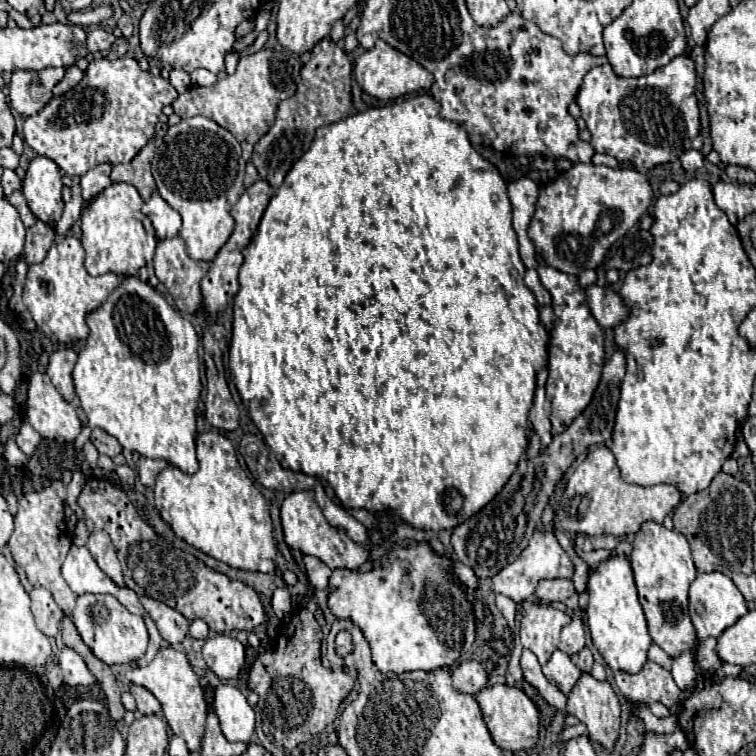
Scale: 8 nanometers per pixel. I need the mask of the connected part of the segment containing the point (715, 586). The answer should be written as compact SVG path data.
M720 571L714 573L698 573L696 579L690 585L688 595L688 615L692 619L692 625L696 629L696 637L702 641L706 637L718 637L724 629L734 625L742 615L748 613L746 599L738 591L738 587L732 583L732 579Z

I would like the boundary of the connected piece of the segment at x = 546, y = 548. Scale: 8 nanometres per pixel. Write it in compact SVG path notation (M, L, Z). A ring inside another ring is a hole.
M536 531L528 543L528 547L522 551L522 555L510 563L508 567L504 567L498 575L492 577L492 589L494 593L506 595L512 601L524 601L528 597L532 597L534 587L538 585L538 581L542 579L556 579L556 577L564 577L564 579L572 579L574 567L566 555L566 551L560 547L560 543L556 541L554 533L542 533Z

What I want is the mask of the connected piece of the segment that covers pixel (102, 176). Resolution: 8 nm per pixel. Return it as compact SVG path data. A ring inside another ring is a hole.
M100 163L94 169L90 169L82 179L80 179L80 187L82 187L82 197L84 201L94 199L98 193L102 193L106 187L112 185L110 181L110 163Z

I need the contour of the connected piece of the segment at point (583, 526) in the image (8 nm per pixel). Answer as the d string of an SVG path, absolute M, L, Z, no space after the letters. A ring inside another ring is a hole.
M606 445L594 447L588 457L574 469L568 477L564 495L560 497L556 509L556 523L572 535L614 535L624 537L628 533L638 533L644 521L662 523L664 517L678 505L680 491L672 485L652 485L640 487L622 481L620 469L612 451Z

